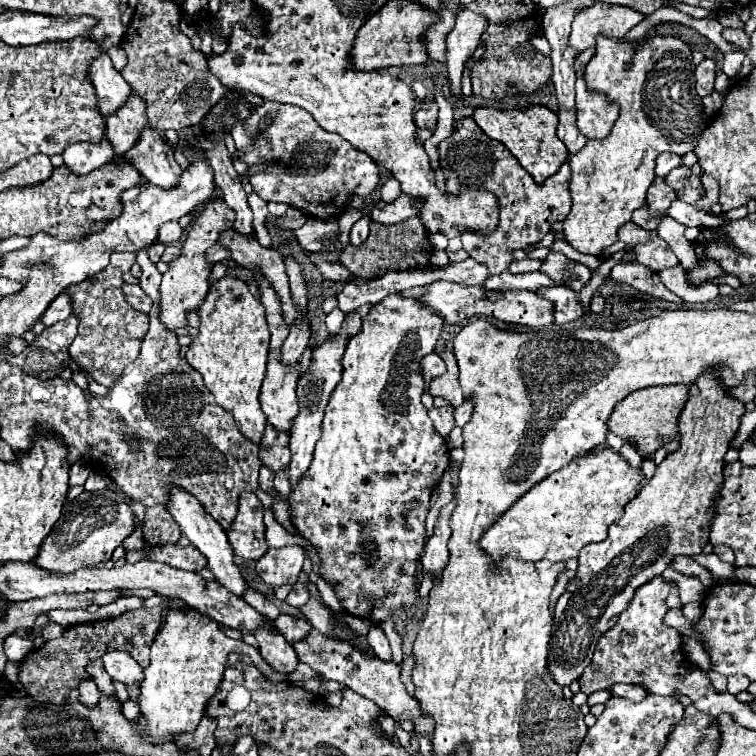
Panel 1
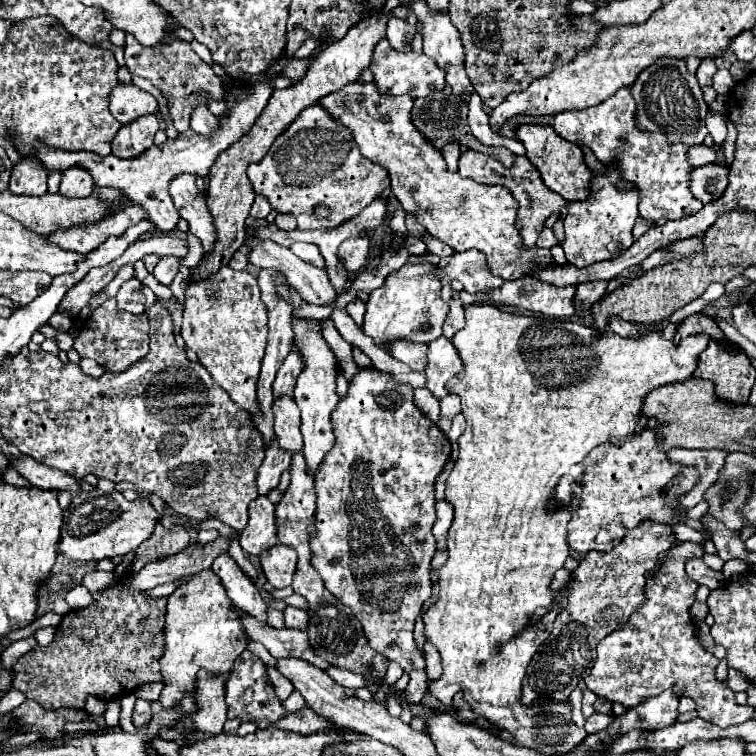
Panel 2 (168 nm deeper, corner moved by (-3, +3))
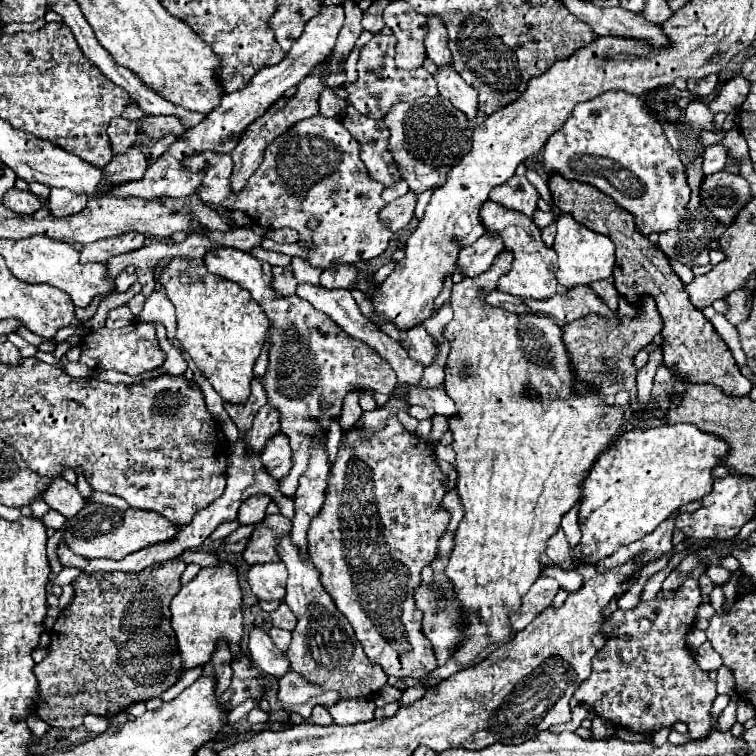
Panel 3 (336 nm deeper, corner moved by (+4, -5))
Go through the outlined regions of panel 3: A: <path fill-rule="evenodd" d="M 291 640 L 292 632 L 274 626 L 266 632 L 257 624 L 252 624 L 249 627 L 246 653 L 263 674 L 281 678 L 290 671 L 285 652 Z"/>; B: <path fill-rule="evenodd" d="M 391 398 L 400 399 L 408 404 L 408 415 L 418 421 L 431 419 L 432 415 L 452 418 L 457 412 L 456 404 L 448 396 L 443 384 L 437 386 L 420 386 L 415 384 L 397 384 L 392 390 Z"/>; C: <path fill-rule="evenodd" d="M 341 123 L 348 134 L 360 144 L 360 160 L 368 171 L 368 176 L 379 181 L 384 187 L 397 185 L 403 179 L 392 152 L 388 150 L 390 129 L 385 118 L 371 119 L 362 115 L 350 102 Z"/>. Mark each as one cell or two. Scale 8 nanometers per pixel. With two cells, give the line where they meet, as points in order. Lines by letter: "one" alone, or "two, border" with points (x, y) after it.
A: two, border (267, 632), (271, 640), (284, 652)
B: two, border (408, 406), (414, 404), (429, 406), (434, 413)
C: one

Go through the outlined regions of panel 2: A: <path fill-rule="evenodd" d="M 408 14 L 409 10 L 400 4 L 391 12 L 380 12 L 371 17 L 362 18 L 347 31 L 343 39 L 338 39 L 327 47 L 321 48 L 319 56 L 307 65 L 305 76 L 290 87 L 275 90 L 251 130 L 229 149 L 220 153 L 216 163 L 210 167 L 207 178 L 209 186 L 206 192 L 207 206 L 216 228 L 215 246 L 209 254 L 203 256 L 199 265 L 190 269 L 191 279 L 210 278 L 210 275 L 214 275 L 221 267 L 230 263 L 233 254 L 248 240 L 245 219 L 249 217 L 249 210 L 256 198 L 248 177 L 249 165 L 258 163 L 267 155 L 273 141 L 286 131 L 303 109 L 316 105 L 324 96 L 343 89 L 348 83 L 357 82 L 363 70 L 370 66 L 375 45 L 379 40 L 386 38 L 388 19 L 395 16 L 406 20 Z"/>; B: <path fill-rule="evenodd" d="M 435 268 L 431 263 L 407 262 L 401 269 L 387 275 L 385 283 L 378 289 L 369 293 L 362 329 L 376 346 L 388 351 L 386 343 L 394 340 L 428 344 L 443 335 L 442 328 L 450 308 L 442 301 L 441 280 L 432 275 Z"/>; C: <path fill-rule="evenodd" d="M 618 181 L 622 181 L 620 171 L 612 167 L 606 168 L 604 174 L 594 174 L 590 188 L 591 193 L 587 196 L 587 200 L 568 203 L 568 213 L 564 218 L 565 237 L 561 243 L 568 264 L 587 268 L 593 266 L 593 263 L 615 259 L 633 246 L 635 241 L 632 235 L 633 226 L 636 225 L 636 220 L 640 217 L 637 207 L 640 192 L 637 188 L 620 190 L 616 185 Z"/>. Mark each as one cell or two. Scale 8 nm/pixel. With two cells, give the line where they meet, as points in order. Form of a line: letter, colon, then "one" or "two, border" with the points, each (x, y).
A: one
B: one
C: one

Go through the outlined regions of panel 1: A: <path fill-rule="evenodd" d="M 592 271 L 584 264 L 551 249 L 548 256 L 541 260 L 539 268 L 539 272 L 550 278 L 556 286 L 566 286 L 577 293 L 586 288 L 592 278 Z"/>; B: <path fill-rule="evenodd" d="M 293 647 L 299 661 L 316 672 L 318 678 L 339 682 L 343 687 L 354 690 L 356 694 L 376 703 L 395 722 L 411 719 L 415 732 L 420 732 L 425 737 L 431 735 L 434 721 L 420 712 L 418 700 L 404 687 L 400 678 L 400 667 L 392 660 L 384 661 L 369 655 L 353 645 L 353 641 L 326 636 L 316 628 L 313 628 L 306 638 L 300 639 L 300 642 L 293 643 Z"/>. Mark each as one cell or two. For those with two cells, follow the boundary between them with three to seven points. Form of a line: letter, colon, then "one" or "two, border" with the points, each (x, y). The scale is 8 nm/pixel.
A: one
B: one

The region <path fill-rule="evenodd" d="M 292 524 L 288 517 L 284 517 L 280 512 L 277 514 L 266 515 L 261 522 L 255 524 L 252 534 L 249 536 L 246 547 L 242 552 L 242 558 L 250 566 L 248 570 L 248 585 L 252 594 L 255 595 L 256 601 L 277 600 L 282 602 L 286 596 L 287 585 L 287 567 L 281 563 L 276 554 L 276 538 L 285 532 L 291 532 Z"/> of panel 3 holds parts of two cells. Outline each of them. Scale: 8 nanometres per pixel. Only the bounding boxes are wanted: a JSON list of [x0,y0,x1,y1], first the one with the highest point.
[[242,512,291,566],[247,561,288,602]]

